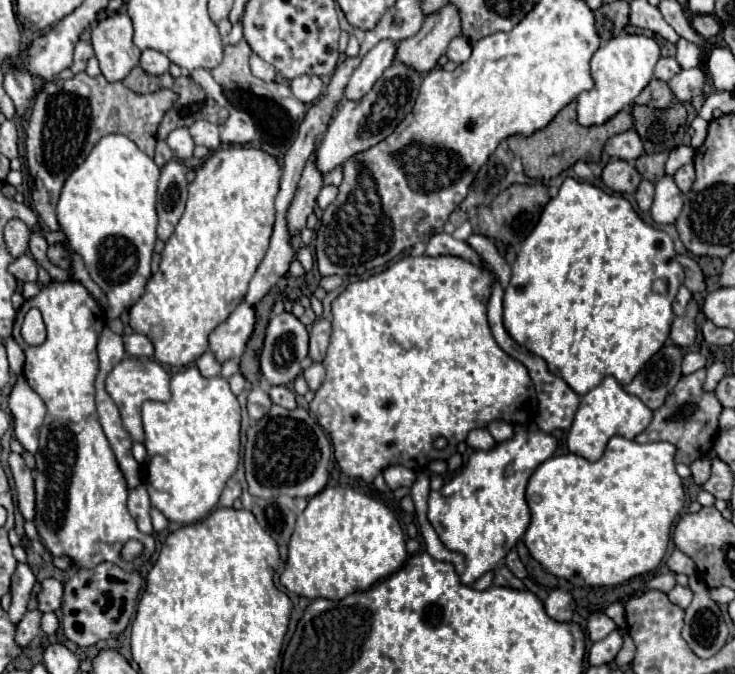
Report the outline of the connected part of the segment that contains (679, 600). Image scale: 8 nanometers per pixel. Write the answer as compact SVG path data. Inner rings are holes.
M676 584L670 592L668 592L668 598L672 602L676 602L680 608L686 608L690 602L692 602L692 590L688 586L680 586Z

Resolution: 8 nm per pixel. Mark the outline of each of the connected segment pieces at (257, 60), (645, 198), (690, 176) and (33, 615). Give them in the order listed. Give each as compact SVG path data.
M252 54L250 56L250 68L252 68L252 74L264 82L272 82L276 78L276 70L272 64L264 62L258 54Z
M642 180L636 190L636 202L640 212L648 212L652 206L652 200L654 200L654 184L648 180Z
M692 164L682 166L682 168L674 174L674 182L676 182L676 186L678 186L684 194L688 194L688 190L690 190L690 186L692 186L692 182L694 182L694 166L692 166Z
M32 610L28 614L24 614L24 618L16 624L16 644L20 648L28 646L28 642L40 632L40 616L42 612L40 610Z

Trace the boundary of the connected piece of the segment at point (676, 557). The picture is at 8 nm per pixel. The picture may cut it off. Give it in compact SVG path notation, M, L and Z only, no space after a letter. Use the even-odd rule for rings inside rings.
M674 550L670 554L670 558L666 560L666 566L672 570L672 572L682 572L682 574L694 574L696 572L696 564L692 562L692 558L688 558L684 552L680 550Z

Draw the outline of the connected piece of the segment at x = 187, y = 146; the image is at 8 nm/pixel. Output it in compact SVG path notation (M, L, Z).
M188 128L172 130L172 134L168 134L168 138L166 138L166 144L170 146L174 158L178 158L178 160L192 158L194 142L192 142L192 136L188 134Z

